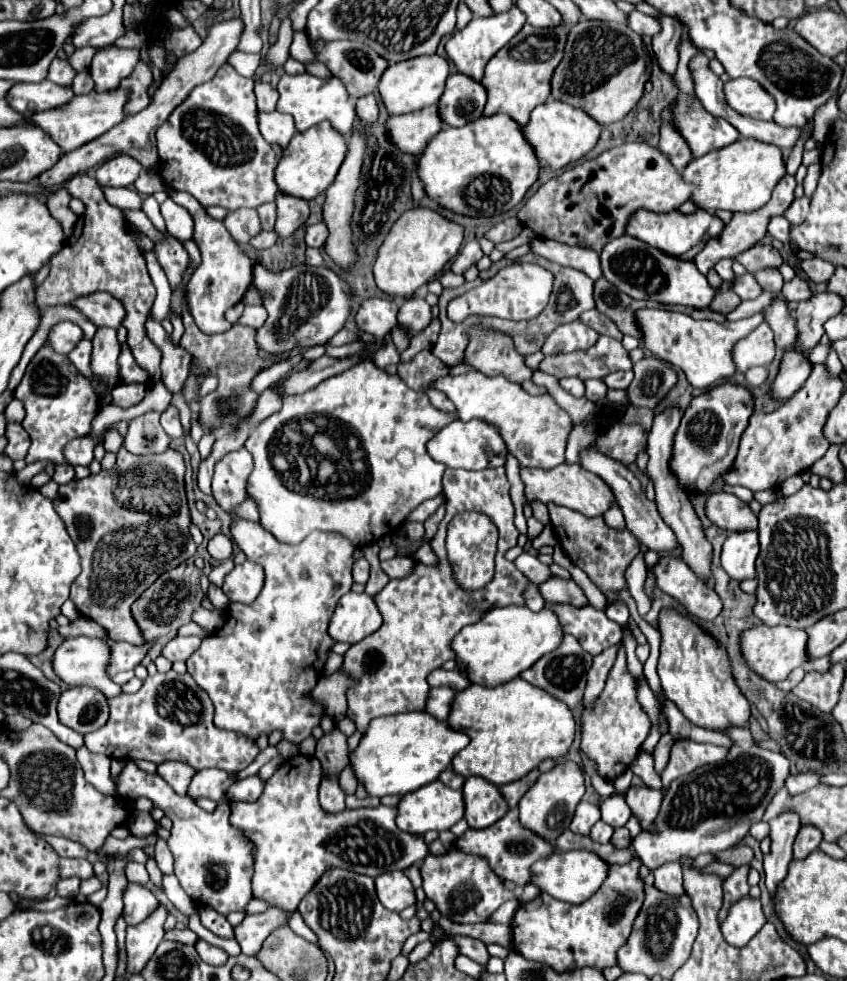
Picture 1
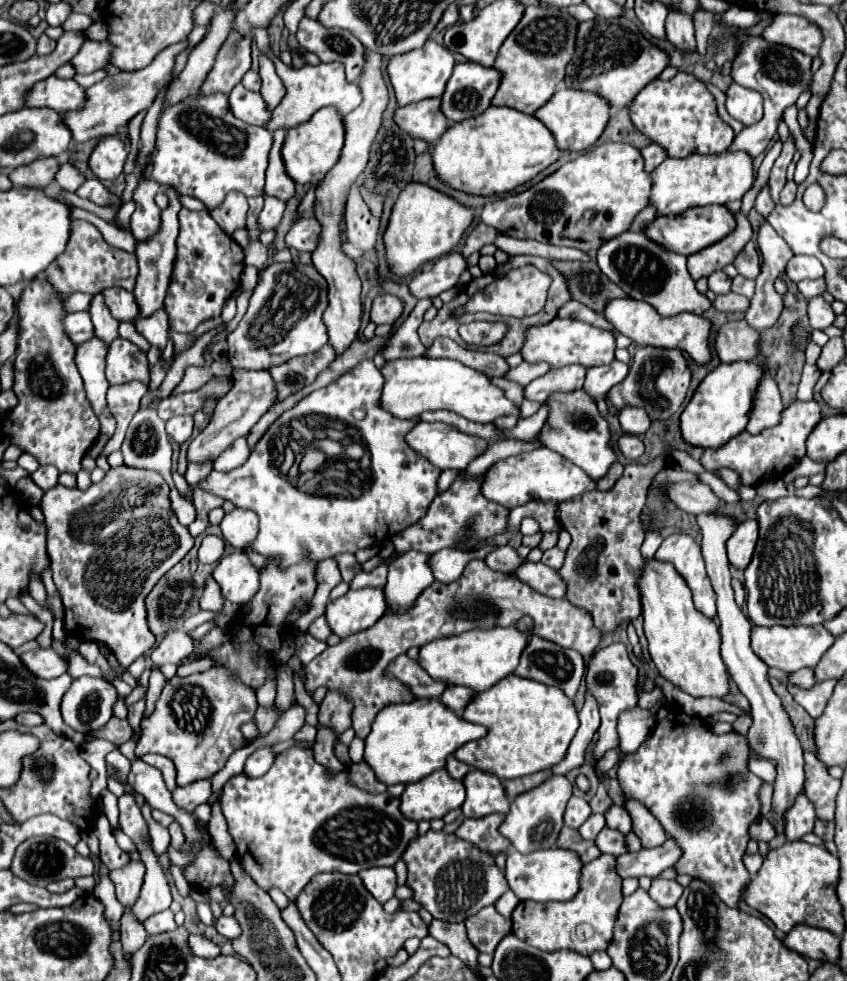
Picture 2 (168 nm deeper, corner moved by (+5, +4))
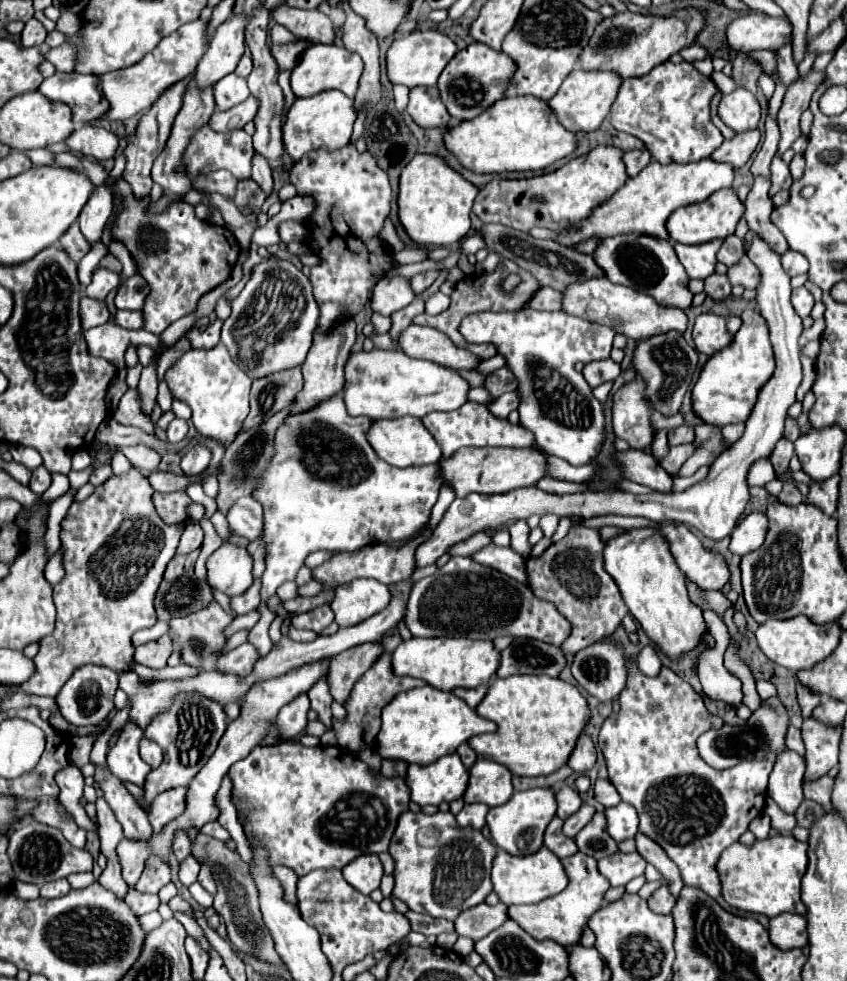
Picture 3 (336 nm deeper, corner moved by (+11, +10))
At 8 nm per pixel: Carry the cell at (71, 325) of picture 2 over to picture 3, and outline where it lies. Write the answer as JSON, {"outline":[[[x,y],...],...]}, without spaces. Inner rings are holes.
{"outline":[[[86,295],[80,301],[80,315],[82,315],[82,327],[84,329],[108,323],[110,317],[112,317],[104,301],[94,301],[94,299],[86,297]]]}

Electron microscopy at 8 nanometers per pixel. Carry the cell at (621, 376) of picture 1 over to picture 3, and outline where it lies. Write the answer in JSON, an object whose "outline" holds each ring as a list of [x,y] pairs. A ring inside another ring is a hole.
{"outline":[[[600,359],[600,361],[592,361],[586,363],[582,369],[584,379],[588,381],[590,387],[598,387],[606,381],[614,381],[620,375],[620,365],[614,363],[612,359]]]}

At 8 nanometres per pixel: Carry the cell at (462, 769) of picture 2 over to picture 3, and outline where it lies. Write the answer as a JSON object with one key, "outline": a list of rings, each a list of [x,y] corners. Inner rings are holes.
{"outline":[[[464,743],[464,745],[458,747],[458,755],[460,755],[462,763],[464,763],[468,769],[470,769],[470,767],[476,763],[476,759],[478,759],[478,755],[474,753],[474,749],[470,749],[468,743]]]}

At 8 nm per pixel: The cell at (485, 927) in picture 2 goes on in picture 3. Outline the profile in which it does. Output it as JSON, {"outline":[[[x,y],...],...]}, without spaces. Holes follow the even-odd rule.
{"outline":[[[480,903],[472,909],[466,909],[460,913],[460,917],[454,921],[456,933],[462,937],[470,937],[474,941],[486,937],[490,931],[498,929],[506,921],[506,905],[498,903],[496,907],[490,907],[486,903]]]}

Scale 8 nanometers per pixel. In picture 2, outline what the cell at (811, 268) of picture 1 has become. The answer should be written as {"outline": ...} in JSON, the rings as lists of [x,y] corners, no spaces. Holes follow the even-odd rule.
{"outline":[[[794,255],[786,265],[786,275],[796,283],[802,279],[818,279],[824,277],[824,267],[816,257]]]}

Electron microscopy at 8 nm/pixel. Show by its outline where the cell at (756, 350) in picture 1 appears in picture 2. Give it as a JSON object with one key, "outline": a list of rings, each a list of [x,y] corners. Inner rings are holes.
{"outline":[[[744,319],[728,321],[718,331],[716,353],[722,359],[722,363],[752,361],[758,357],[760,341],[762,341],[760,333],[754,327],[748,327]]]}

